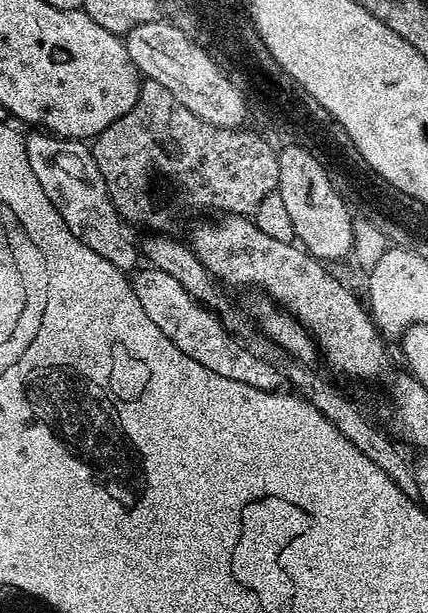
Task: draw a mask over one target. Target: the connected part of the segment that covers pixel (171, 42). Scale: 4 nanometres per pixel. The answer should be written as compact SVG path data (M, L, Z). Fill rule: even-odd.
M158 21L147 25L135 25L124 36L125 48L131 61L137 66L145 79L154 79L163 85L195 117L207 121L216 127L240 128L245 121L242 118L242 101L237 91L221 78L197 47L190 46L179 29L172 22Z

